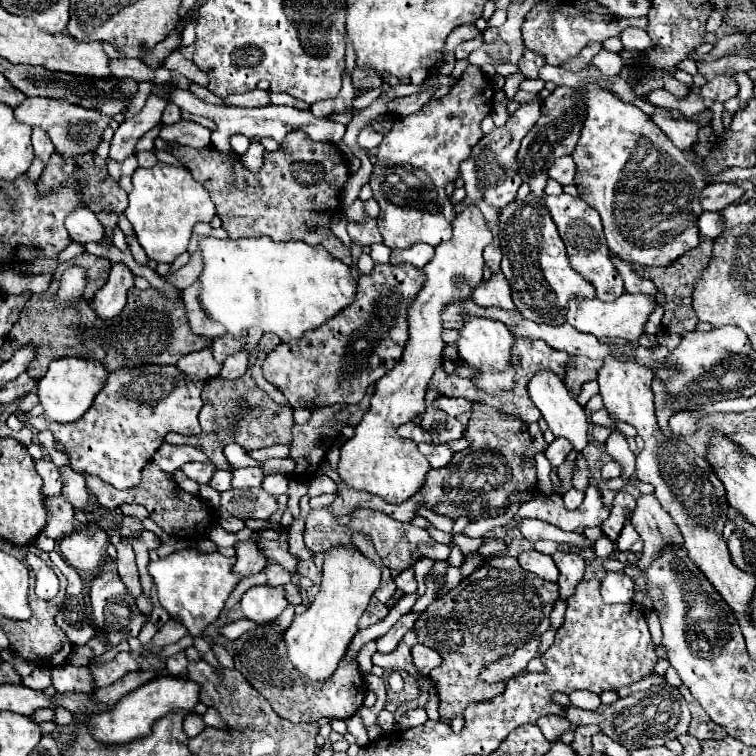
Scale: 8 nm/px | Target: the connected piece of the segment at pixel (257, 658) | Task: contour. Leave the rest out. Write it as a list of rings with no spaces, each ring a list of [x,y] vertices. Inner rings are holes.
[[[270,620],[266,624],[258,624],[256,630],[250,630],[234,640],[234,664],[240,674],[272,704],[278,716],[290,722],[318,722],[322,716],[326,718],[350,718],[364,702],[366,682],[358,670],[354,660],[344,660],[338,664],[338,670],[326,682],[302,682],[290,660],[286,658],[286,642],[278,620]]]

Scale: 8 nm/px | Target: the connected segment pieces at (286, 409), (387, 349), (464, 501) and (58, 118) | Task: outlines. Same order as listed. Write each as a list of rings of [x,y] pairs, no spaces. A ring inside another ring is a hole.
[[[250,372],[236,380],[224,380],[224,378],[212,378],[204,384],[202,390],[202,400],[204,406],[200,410],[200,424],[202,424],[202,434],[198,436],[180,436],[180,434],[166,434],[168,444],[190,444],[202,450],[210,462],[218,470],[232,470],[228,460],[224,458],[222,450],[226,444],[236,442],[244,450],[258,450],[258,448],[268,448],[274,444],[290,444],[292,442],[292,408],[290,406],[280,406],[272,402],[272,398],[256,386],[256,382],[250,378]]]
[[[374,264],[372,274],[360,274],[358,276],[358,292],[356,300],[338,312],[330,322],[322,324],[318,330],[308,330],[298,342],[282,342],[278,344],[262,362],[264,378],[274,384],[288,400],[292,408],[322,408],[332,404],[358,404],[370,382],[378,382],[386,372],[392,370],[392,366],[402,358],[402,350],[408,340],[408,318],[406,310],[410,308],[410,302],[418,296],[418,290],[422,290],[426,282],[426,276],[420,268],[412,264]],[[394,306],[394,326],[388,326],[380,316],[380,308]]]
[[[474,404],[472,406],[468,428],[464,432],[464,438],[470,440],[470,446],[462,452],[456,452],[454,458],[448,462],[448,466],[438,468],[438,470],[430,470],[424,488],[400,506],[382,502],[382,498],[366,494],[366,492],[350,490],[342,482],[337,471],[333,470],[326,460],[323,461],[318,473],[327,475],[338,484],[338,496],[328,506],[328,510],[332,510],[334,516],[344,516],[344,514],[350,514],[350,510],[356,510],[356,508],[372,508],[372,510],[384,512],[386,516],[390,516],[394,520],[410,522],[416,516],[414,512],[420,508],[420,502],[426,502],[430,506],[430,510],[434,510],[436,514],[444,514],[452,520],[456,520],[460,516],[474,516],[476,520],[478,518],[490,518],[488,512],[492,508],[498,508],[498,506],[506,504],[508,492],[536,486],[536,482],[538,482],[536,474],[528,474],[528,470],[534,464],[534,454],[544,452],[546,446],[548,446],[548,442],[544,440],[542,430],[538,428],[538,424],[528,424],[520,418],[514,418],[514,416],[508,416],[508,414],[492,414],[492,412],[498,412],[498,410],[494,410],[486,404]],[[484,500],[490,506],[480,512],[480,504]]]
[[[26,98],[24,104],[18,106],[18,110],[14,110],[18,122],[30,124],[30,126],[40,126],[42,130],[46,130],[50,134],[52,144],[56,146],[56,150],[60,154],[64,154],[66,158],[72,158],[76,154],[86,154],[96,150],[96,146],[102,140],[102,132],[108,128],[110,124],[110,116],[98,114],[98,110],[88,110],[84,106],[78,104],[70,104],[66,100],[50,100],[50,98]]]

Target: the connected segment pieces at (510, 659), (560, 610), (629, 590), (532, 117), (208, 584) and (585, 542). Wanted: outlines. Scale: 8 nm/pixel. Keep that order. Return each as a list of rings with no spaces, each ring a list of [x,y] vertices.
[[[538,640],[528,642],[526,646],[518,648],[514,654],[506,656],[506,658],[500,658],[498,662],[486,666],[486,670],[482,670],[482,674],[480,674],[482,682],[486,682],[486,684],[506,682],[506,680],[518,676],[520,672],[524,672],[524,670],[526,670],[526,664],[530,662],[530,658],[536,656],[538,644],[540,644]]]
[[[558,600],[558,602],[556,602],[556,606],[554,606],[554,610],[552,610],[552,616],[550,616],[550,624],[552,624],[552,628],[554,630],[558,630],[558,628],[560,628],[562,620],[564,620],[564,610],[566,610],[566,604]]]
[[[608,572],[602,580],[602,598],[608,604],[616,602],[632,602],[634,598],[634,582],[624,572]]]
[[[534,98],[532,102],[520,104],[510,114],[504,126],[502,128],[494,128],[490,134],[486,134],[474,146],[474,152],[470,154],[470,158],[460,164],[460,176],[464,180],[466,198],[464,198],[464,202],[456,204],[456,212],[462,212],[464,206],[468,206],[470,202],[476,202],[478,208],[482,210],[488,226],[490,226],[490,230],[494,234],[494,242],[490,246],[486,246],[486,250],[484,250],[484,262],[486,262],[486,266],[492,272],[500,270],[500,260],[502,260],[500,240],[498,240],[498,214],[502,212],[504,206],[508,206],[510,202],[514,202],[516,192],[518,192],[518,188],[522,184],[522,180],[518,178],[518,172],[516,172],[516,152],[520,148],[520,140],[524,138],[524,134],[530,132],[530,128],[540,118],[540,108],[542,108],[542,100],[540,98]]]
[[[194,548],[176,550],[170,556],[164,556],[148,564],[148,572],[154,578],[160,604],[168,610],[170,616],[180,618],[180,622],[188,628],[188,634],[194,638],[192,646],[200,652],[202,660],[208,662],[214,670],[222,670],[222,664],[216,660],[212,646],[196,644],[196,642],[204,640],[202,630],[220,616],[228,596],[232,594],[236,584],[242,580],[238,578],[238,574],[232,572],[232,568],[234,568],[234,558],[228,558],[220,552],[200,552]]]
[[[522,520],[518,524],[518,530],[522,532],[524,538],[532,540],[532,542],[540,542],[540,540],[552,540],[552,542],[558,542],[558,544],[570,544],[574,548],[590,548],[594,546],[592,540],[588,540],[584,534],[576,534],[576,532],[564,532],[548,522],[542,522],[542,520]]]

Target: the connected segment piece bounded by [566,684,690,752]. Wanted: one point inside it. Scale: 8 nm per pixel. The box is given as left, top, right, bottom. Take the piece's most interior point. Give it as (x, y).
(649, 718)

